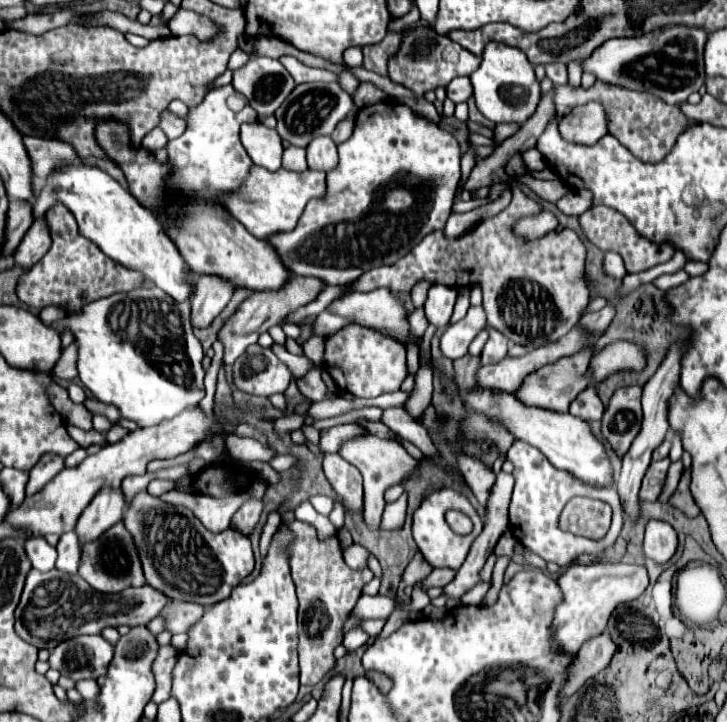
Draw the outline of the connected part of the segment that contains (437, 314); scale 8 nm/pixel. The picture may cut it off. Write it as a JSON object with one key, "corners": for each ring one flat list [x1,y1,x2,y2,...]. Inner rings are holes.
{"corners":[[433,285,429,289,427,301,425,301,425,313,431,325,435,325,437,329,443,329,449,325,451,313,453,313,453,305,455,305,455,289,447,287,447,285]]}

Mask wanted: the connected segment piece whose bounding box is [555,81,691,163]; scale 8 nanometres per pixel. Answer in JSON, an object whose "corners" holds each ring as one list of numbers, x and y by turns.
{"corners":[[595,81,589,89,583,89,581,85,555,85,555,105,559,115,567,115,573,107,587,105,587,101,603,101,607,105,607,113,611,113,609,133,645,163,659,163,673,149,679,133,691,125,691,119,681,113,679,105,667,105,661,97,651,97,651,93,635,93,633,89,619,89,619,85,603,85,603,81]]}

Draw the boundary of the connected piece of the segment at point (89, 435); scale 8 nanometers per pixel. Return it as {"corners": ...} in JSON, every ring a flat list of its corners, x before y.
{"corners":[[68,425,67,432,83,449,87,449,89,445,107,445,107,439,105,439,105,435,101,435,101,433,97,433,97,431,81,431,81,429,77,429,77,427]]}

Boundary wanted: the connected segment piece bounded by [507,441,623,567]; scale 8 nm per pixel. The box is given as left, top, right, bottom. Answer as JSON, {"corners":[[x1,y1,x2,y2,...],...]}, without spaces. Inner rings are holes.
{"corners":[[515,441,511,445,511,449,507,451,507,457,509,457,509,461,515,463,515,471,513,471,515,491,513,491,509,505,509,529,513,531,515,539,519,543,523,543,529,551,537,553,545,561,557,563,559,567,567,567,567,563,572,562,579,555,599,553,599,551,609,549,615,543,615,539,621,533,621,523,623,523,623,509,619,503,617,489,587,489,587,485,579,485,579,481,575,481,575,477,571,477,571,473,563,473,561,469,555,469,547,461,547,457,543,457,543,453,539,449,531,447,523,441],[575,495,601,499,611,505,613,519,611,519,611,527,603,539,579,538,572,533,565,533,557,527,557,521,559,521,559,515,561,515,565,503,569,499,573,499],[521,505,523,505,523,513,515,513,515,511,521,511]]}

